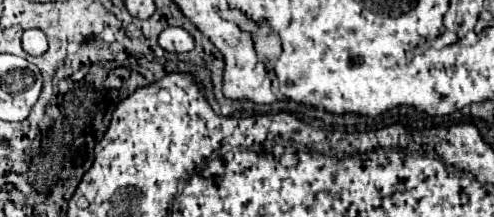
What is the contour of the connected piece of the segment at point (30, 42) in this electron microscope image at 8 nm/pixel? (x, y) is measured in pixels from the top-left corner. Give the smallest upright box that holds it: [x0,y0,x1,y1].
[23,29,47,55]

